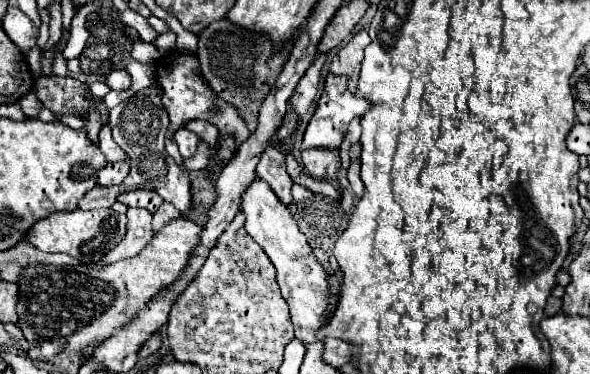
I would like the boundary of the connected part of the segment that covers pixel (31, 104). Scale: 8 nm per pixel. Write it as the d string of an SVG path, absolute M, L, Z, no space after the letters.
M28 92L28 94L20 100L20 106L22 106L24 114L26 114L26 116L32 116L32 118L36 118L36 116L40 114L40 110L44 108L44 106L40 104L40 100L36 98L34 92Z

